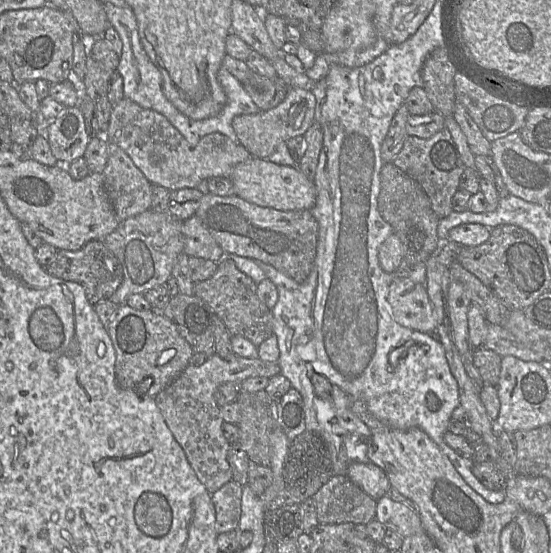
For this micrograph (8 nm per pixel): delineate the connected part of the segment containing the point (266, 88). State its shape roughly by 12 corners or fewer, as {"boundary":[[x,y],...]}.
{"boundary":[[252,73],[240,82],[261,111],[278,106],[290,89],[279,76]]}

